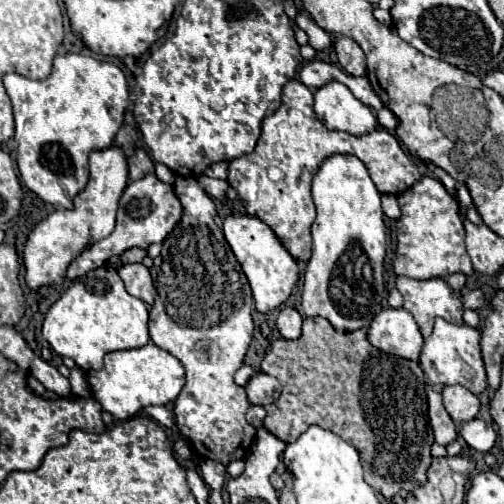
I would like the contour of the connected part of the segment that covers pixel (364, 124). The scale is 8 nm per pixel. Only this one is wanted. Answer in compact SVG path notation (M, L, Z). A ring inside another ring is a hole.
M329 82L315 92L315 114L325 128L353 136L369 134L377 128L371 108L357 100L341 82Z

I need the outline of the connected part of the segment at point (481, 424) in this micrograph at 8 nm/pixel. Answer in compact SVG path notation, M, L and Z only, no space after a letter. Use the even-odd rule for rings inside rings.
M473 418L469 422L465 422L459 430L459 434L463 436L463 440L477 452L489 452L497 440L495 430L481 418Z

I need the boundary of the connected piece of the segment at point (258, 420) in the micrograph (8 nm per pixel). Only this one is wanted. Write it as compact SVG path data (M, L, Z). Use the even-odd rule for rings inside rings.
M251 406L247 410L247 422L255 428L263 426L263 418L265 418L265 408L263 406Z

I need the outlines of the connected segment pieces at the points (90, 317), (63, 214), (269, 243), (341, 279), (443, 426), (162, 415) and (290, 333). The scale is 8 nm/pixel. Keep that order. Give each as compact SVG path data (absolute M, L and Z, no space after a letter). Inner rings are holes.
M101 266L77 278L49 308L43 322L43 338L59 356L73 358L81 370L101 370L105 354L141 348L149 342L147 318L147 306L127 294L117 270Z
M109 146L105 150L93 150L89 154L89 184L83 192L75 196L73 210L57 210L47 216L43 222L35 226L29 234L23 250L23 264L25 264L25 280L31 290L39 290L41 286L61 284L71 264L81 250L85 250L93 238L107 238L115 228L115 214L117 202L127 186L129 168L127 156L123 148Z
M229 216L223 219L223 233L249 280L257 312L269 314L285 304L285 300L293 292L295 282L299 280L299 266L279 242L279 238L273 234L273 230L253 216Z
M351 154L329 156L313 178L313 202L317 208L317 218L311 226L313 236L313 256L307 262L301 294L301 306L306 317L320 316L329 320L335 330L353 332L367 328L373 316L383 308L383 262L387 250L387 230L381 210L381 194L371 182L363 162Z
M427 386L427 398L429 398L427 404L429 404L429 418L431 418L435 442L441 444L441 446L449 446L457 438L455 424L453 424L451 416L447 414L445 406L443 406L441 394L435 392L431 386Z
M145 406L143 412L153 418L155 422L159 422L161 426L165 428L171 428L173 426L173 412L169 406Z
M281 308L279 316L277 316L277 330L281 334L281 338L285 340L297 340L301 336L301 322L303 318L299 316L299 312L295 308Z

